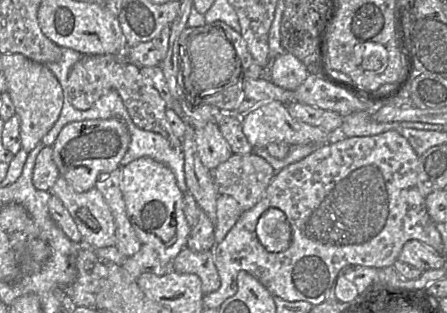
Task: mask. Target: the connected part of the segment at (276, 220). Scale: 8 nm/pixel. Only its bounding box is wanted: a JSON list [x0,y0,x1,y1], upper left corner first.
[256,208,292,252]

